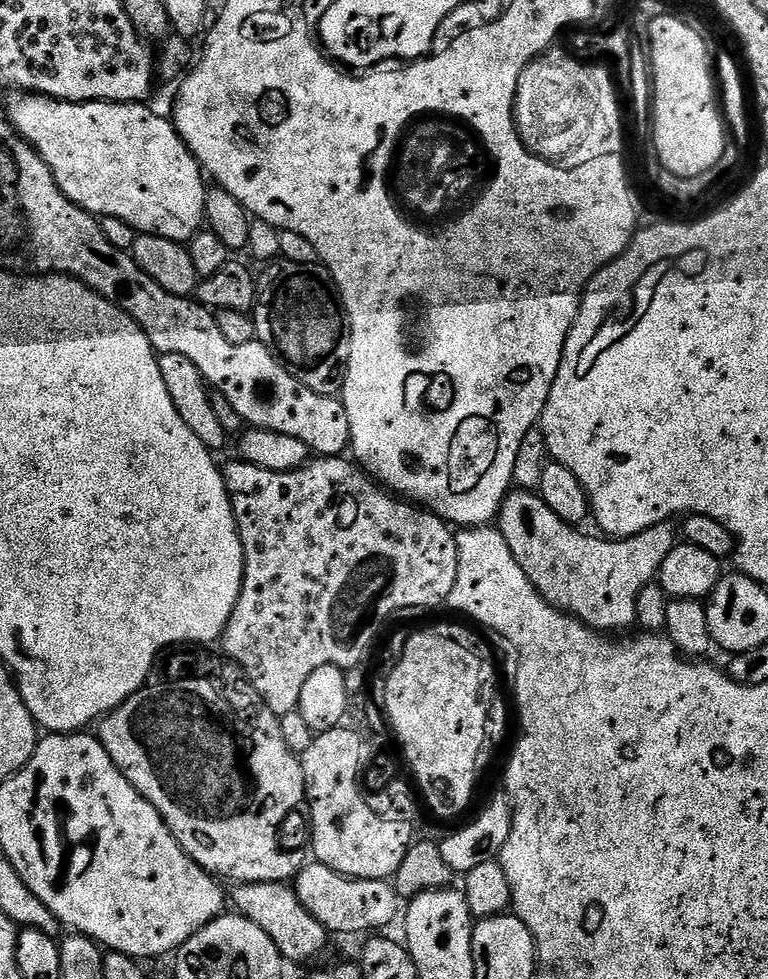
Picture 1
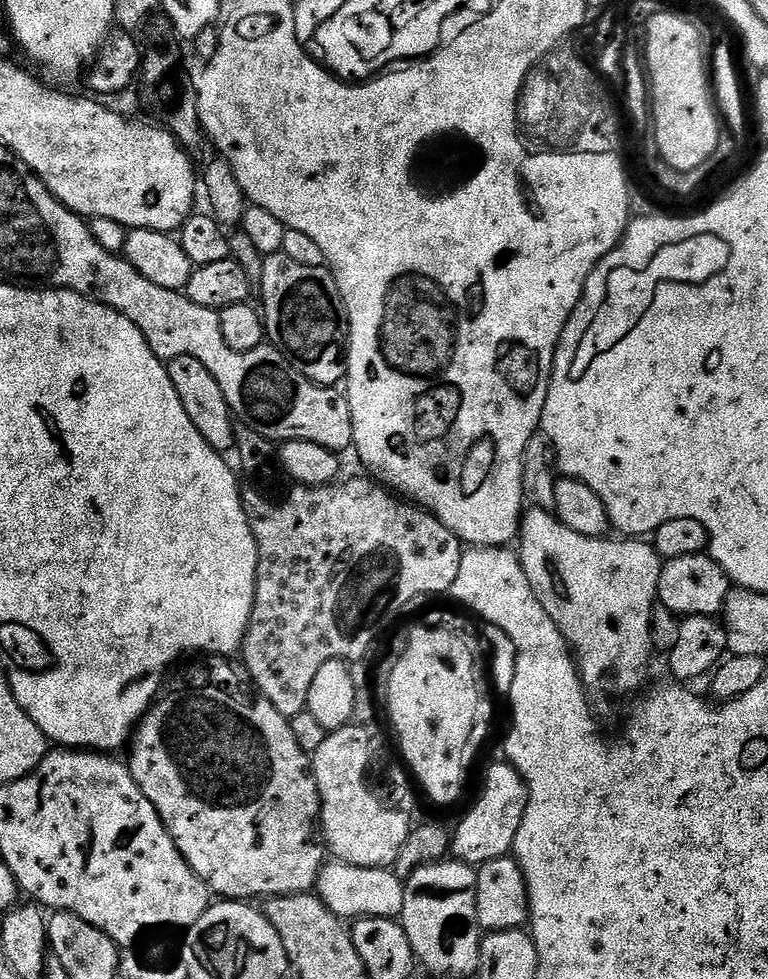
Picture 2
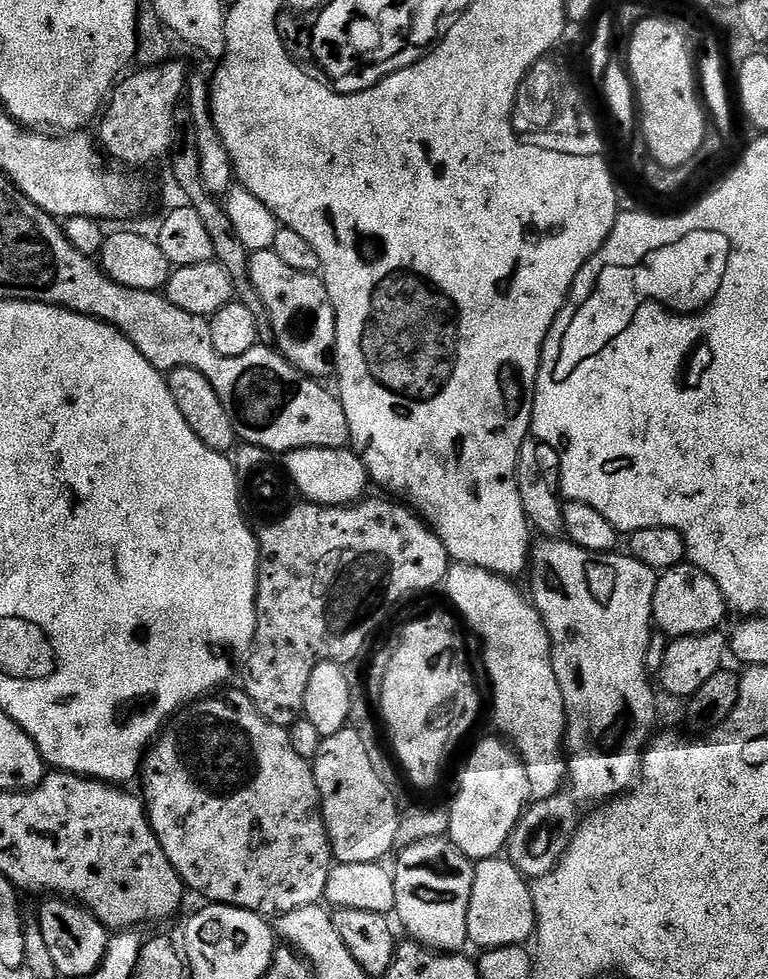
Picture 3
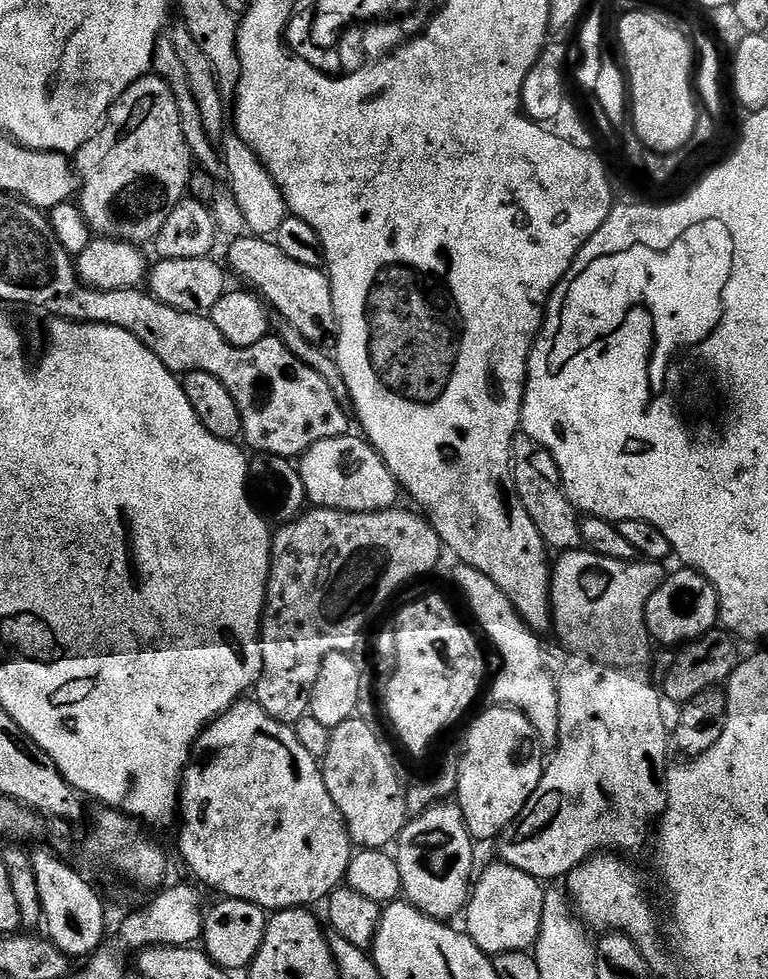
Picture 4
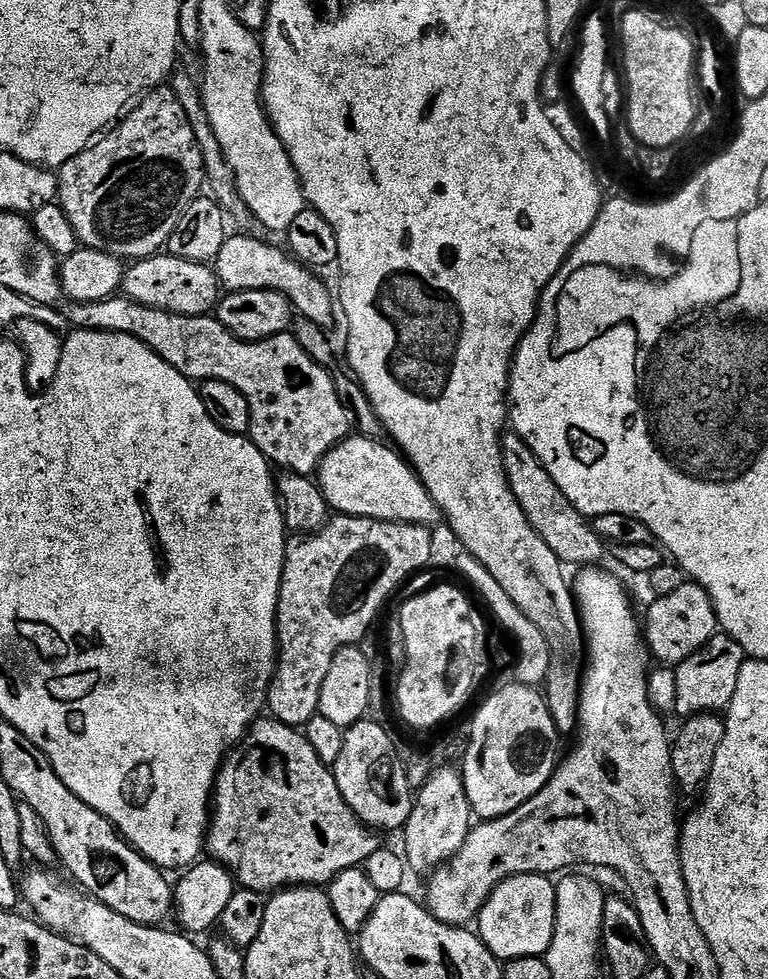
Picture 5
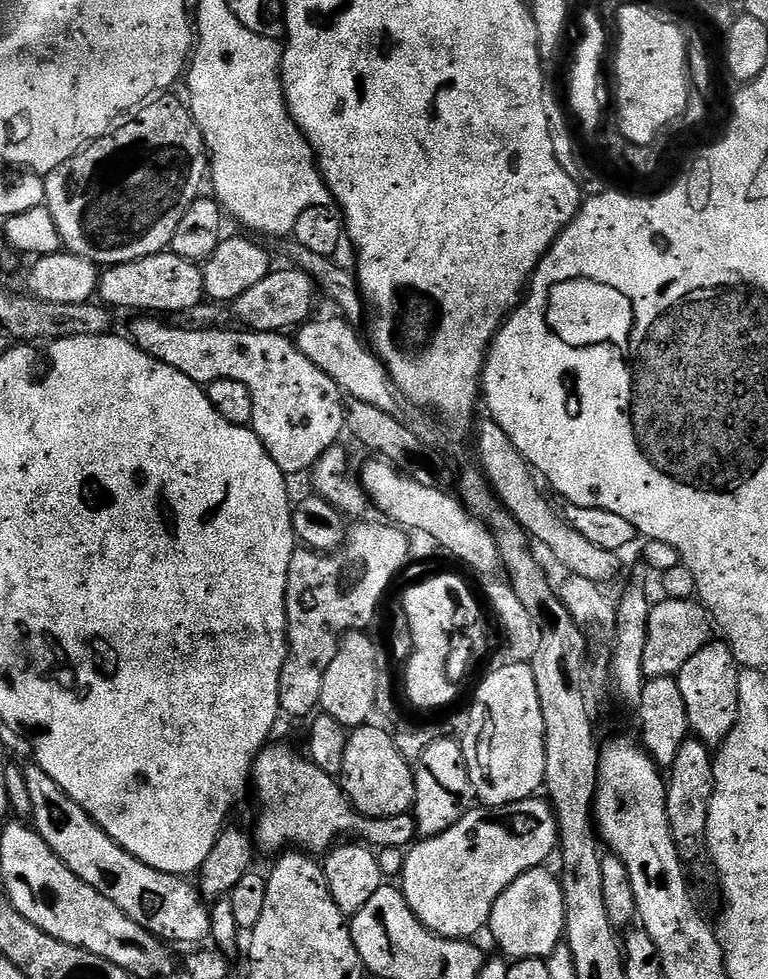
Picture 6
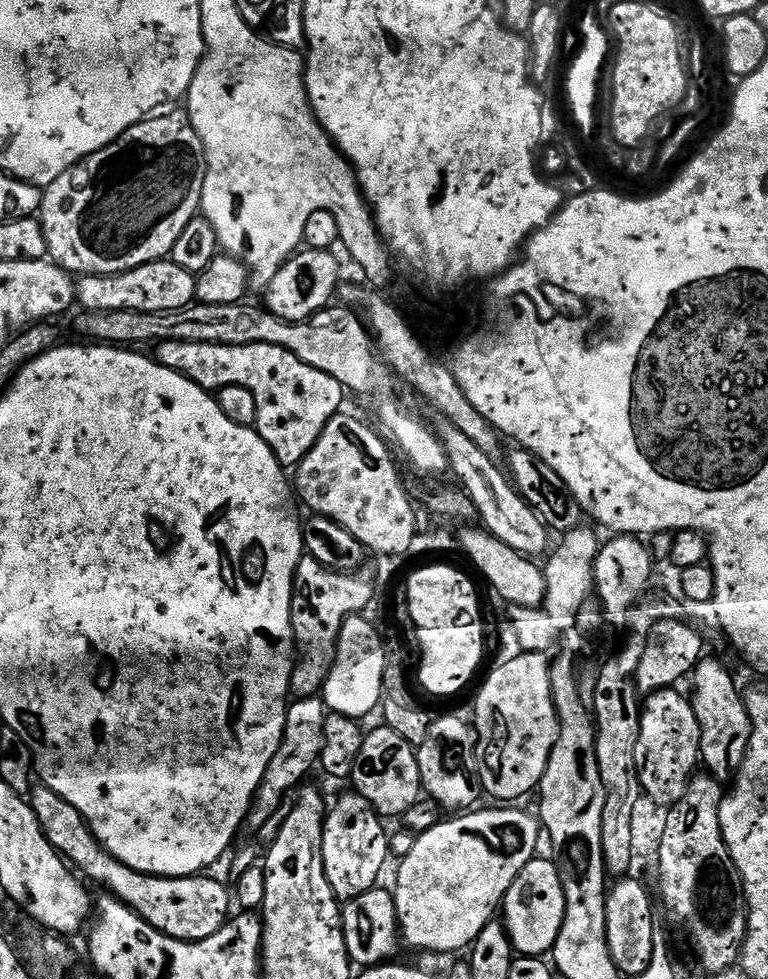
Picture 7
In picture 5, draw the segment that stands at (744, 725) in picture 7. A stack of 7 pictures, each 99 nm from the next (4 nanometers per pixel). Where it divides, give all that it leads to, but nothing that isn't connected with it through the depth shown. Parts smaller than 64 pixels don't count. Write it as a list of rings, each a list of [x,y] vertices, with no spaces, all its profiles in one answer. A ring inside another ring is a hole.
[[[717,634],[710,638],[690,658],[675,665],[678,682],[678,698],[675,715],[680,718],[698,716],[701,712],[723,713],[738,690],[738,674],[742,670],[746,657],[742,646],[734,638]]]

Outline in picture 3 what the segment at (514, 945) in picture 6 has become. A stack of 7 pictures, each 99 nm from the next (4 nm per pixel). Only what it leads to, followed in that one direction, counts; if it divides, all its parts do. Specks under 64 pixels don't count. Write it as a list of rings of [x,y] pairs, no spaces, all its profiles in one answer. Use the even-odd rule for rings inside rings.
[[[508,858],[481,860],[476,865],[474,894],[470,902],[468,935],[480,950],[523,945],[536,931],[536,897],[529,877]]]

